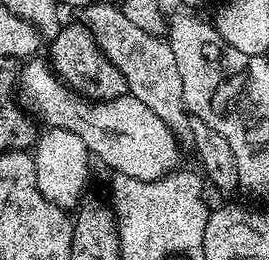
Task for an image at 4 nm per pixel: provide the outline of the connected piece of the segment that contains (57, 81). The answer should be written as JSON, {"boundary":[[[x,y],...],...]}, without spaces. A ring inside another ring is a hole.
{"boundary":[[[34,56],[18,71],[17,97],[21,105],[39,123],[56,130],[76,132],[80,140],[89,148],[91,155],[98,158],[115,173],[136,177],[138,180],[156,181],[166,174],[179,169],[178,149],[180,143],[174,134],[148,108],[148,104],[140,104],[129,92],[120,98],[91,100],[70,89],[57,74],[49,61]]]}

